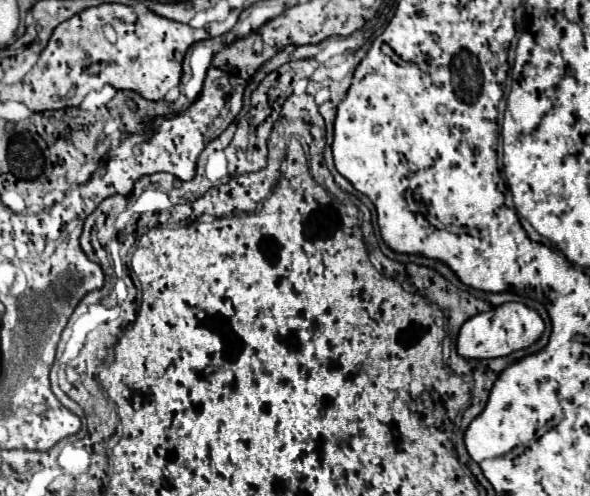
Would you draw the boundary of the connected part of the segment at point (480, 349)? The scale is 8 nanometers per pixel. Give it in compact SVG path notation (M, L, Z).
M503 303L487 313L479 313L463 323L457 337L457 353L465 359L495 359L509 353L529 349L541 339L545 323L535 309L529 309L523 303Z

